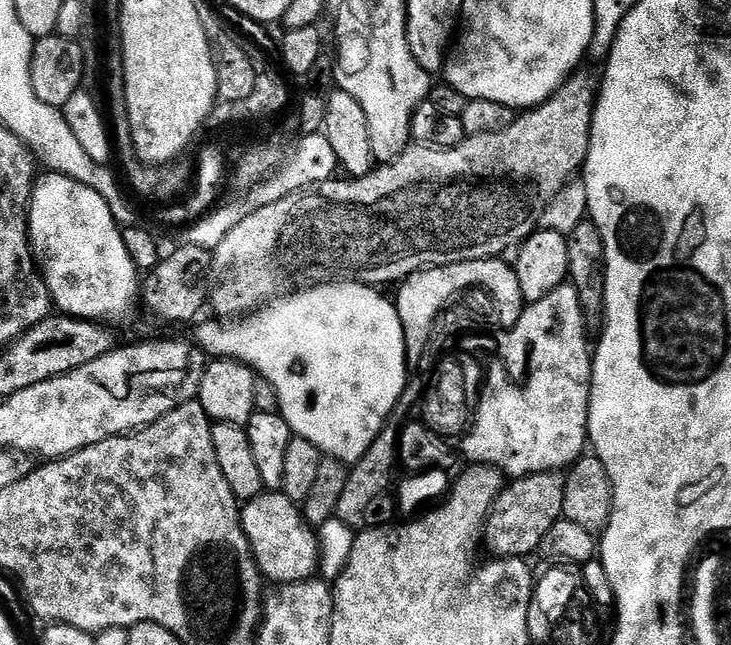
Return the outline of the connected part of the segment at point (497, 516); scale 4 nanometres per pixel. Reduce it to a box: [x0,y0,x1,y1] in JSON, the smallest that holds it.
[482,471,567,558]

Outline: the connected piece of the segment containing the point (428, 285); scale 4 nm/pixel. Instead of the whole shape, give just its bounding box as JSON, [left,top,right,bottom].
[394,258,526,362]

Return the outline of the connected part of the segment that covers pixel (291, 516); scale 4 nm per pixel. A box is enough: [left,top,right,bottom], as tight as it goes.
[240,490,320,585]

